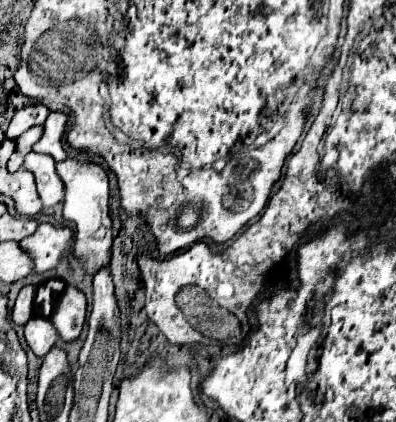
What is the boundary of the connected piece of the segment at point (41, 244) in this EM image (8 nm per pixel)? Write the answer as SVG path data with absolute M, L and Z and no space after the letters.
M39 224L35 234L19 242L19 248L31 256L33 272L43 274L57 266L69 240L71 240L69 228L55 228L51 224Z

